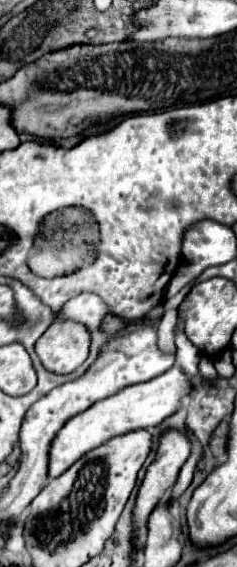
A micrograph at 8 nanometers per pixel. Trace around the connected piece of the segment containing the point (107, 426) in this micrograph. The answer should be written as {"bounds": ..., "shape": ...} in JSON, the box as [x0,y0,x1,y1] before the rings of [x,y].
{"bounds":[48,366,192,478],"shape":[[[172,366],[168,372],[156,376],[148,382],[126,386],[120,392],[116,392],[114,396],[108,396],[108,398],[96,402],[88,410],[70,418],[54,436],[54,440],[50,444],[50,452],[48,452],[48,476],[58,478],[82,454],[98,448],[102,442],[106,442],[118,434],[126,434],[126,430],[140,430],[142,426],[152,428],[156,424],[164,422],[168,416],[178,412],[182,398],[188,396],[190,392],[192,392],[190,378],[184,374],[182,368]]]}

